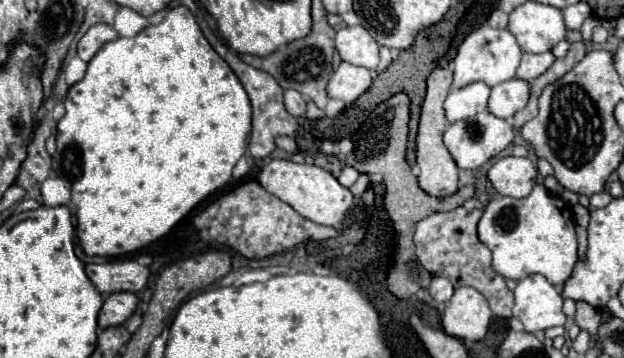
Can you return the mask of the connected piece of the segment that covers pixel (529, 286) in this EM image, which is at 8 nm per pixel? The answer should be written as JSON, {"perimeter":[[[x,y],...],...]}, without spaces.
{"perimeter":[[[540,274],[520,280],[514,290],[514,318],[524,324],[526,332],[564,326],[560,292]]]}

